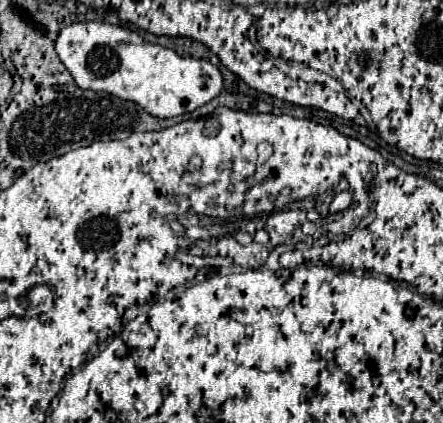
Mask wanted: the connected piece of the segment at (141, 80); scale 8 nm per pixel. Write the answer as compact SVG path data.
M73 23L61 29L55 51L81 89L105 91L133 101L149 115L169 119L195 111L223 89L221 71L207 59L179 57L175 51L143 41L135 31L109 23Z

